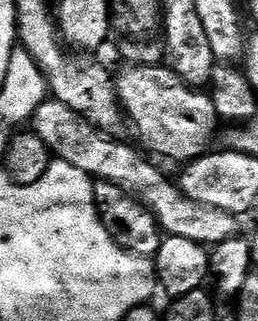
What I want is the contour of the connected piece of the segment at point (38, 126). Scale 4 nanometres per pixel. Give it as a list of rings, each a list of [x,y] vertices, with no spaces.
[[[49,98],[30,116],[30,129],[45,141],[55,158],[66,161],[74,168],[80,169],[95,180],[110,180],[123,191],[135,195],[145,207],[151,209],[156,222],[167,235],[185,237],[186,240],[198,241],[207,247],[215,247],[222,241],[235,238],[238,234],[239,218],[190,201],[181,193],[179,186],[152,165],[135,146],[134,148],[111,136],[106,136],[94,129],[85,118],[68,105],[57,99]]]

